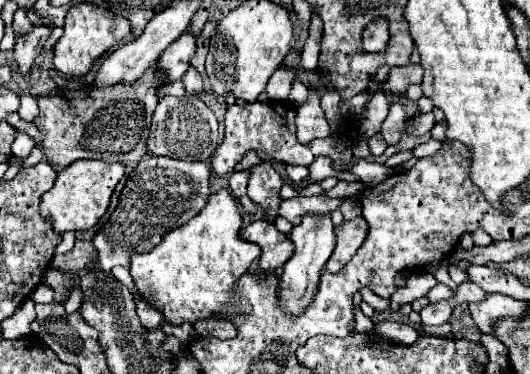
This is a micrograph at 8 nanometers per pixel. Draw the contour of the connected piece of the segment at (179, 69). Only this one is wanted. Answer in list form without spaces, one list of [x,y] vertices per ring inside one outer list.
[[[185,31],[175,43],[171,43],[171,47],[167,47],[167,51],[163,51],[157,65],[171,81],[181,79],[187,73],[195,49],[197,49],[197,37],[191,31]]]

